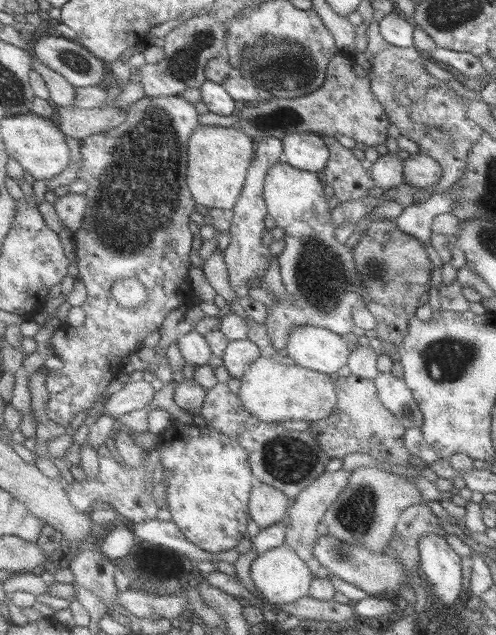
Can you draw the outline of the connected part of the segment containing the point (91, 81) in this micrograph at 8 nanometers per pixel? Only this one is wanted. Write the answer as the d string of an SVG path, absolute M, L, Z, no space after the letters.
M44 36L32 42L29 52L32 52L38 60L42 61L48 68L59 72L68 82L76 88L87 86L100 87L109 78L108 64L94 56L83 44L65 37Z

